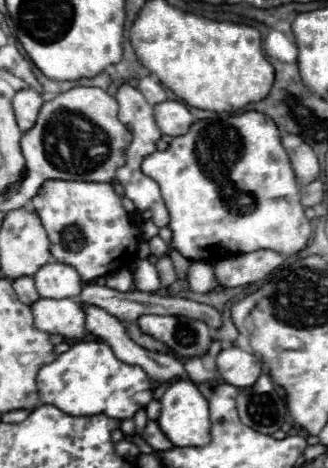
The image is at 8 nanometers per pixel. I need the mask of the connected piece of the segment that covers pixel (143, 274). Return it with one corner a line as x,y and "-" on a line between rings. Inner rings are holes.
136,260
134,282
136,282
136,288
144,292
158,292
162,288
158,270
150,260

